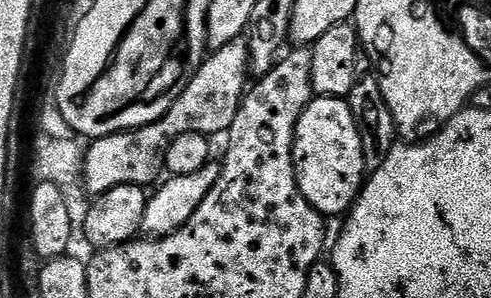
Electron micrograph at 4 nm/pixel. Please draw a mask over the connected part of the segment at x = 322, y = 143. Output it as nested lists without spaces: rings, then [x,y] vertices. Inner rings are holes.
[[[313,98],[296,126],[292,156],[300,191],[313,209],[325,217],[351,211],[366,182],[366,152],[347,98]]]

